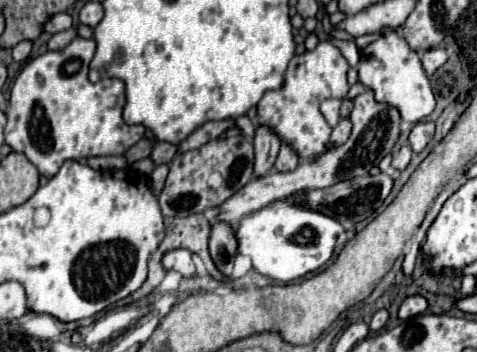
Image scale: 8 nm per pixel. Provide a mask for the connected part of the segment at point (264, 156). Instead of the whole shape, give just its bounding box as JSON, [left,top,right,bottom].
[253,124,281,176]

